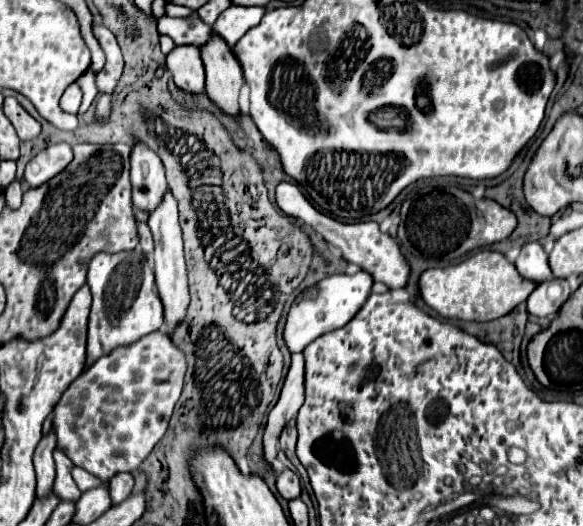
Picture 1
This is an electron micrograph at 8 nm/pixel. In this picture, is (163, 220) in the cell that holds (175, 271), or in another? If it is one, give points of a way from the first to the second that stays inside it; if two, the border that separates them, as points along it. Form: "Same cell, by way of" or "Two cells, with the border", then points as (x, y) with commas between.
Same cell, by way of (168, 247)

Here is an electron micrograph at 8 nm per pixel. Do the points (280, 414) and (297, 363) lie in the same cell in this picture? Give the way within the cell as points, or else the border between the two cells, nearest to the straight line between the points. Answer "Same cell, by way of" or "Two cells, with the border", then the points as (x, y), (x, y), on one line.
Same cell, by way of (291, 389)

